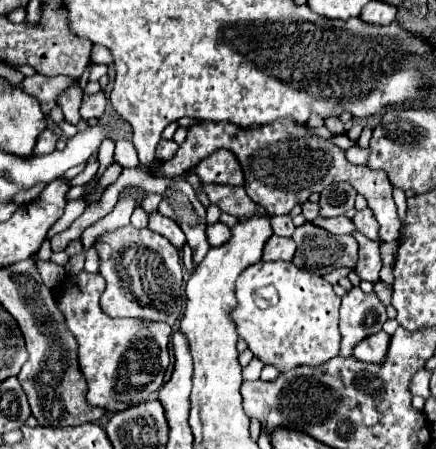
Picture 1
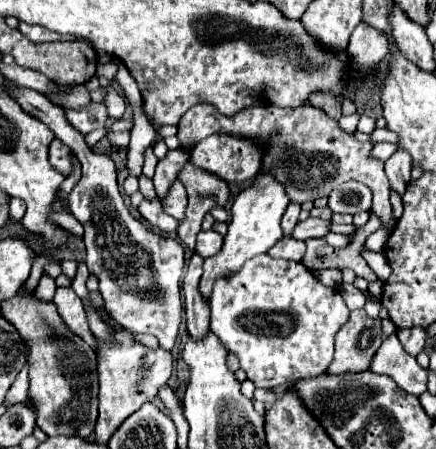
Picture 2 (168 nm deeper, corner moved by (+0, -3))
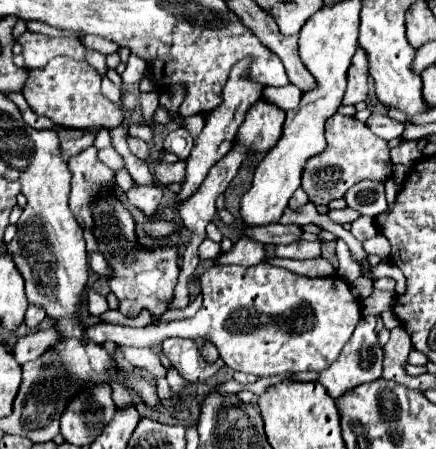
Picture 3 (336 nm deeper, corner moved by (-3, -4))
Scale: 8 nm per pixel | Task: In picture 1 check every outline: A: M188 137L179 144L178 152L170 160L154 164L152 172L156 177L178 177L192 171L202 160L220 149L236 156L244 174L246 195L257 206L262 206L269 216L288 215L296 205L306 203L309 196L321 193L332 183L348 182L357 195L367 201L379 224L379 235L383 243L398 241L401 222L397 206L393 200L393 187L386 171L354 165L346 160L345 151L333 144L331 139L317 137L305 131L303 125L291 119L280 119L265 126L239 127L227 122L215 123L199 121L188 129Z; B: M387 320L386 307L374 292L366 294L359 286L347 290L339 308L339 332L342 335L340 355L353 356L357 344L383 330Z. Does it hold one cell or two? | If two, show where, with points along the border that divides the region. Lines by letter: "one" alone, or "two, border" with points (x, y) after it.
A: one
B: one

